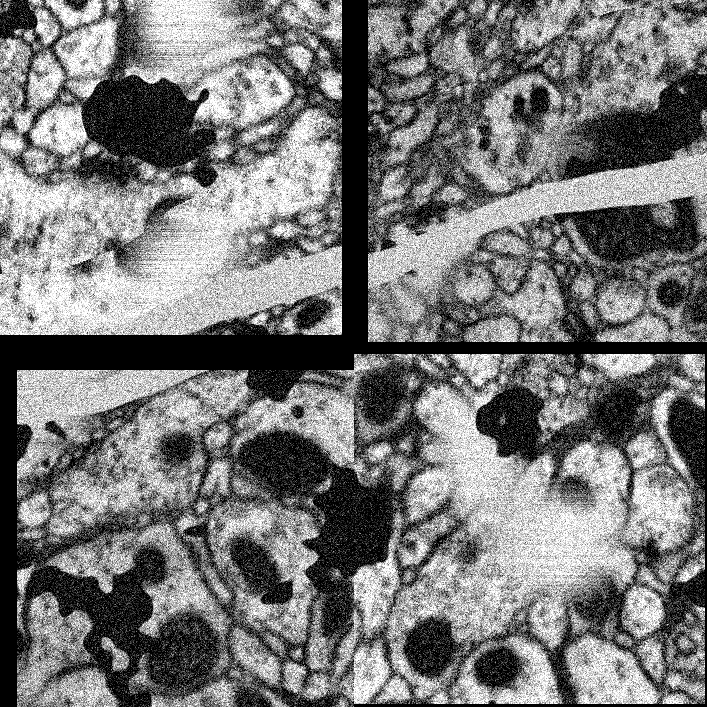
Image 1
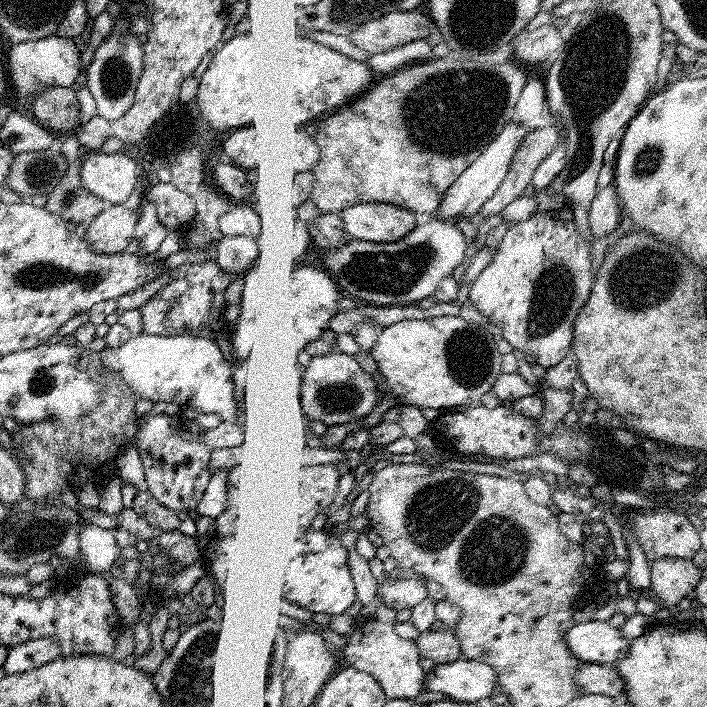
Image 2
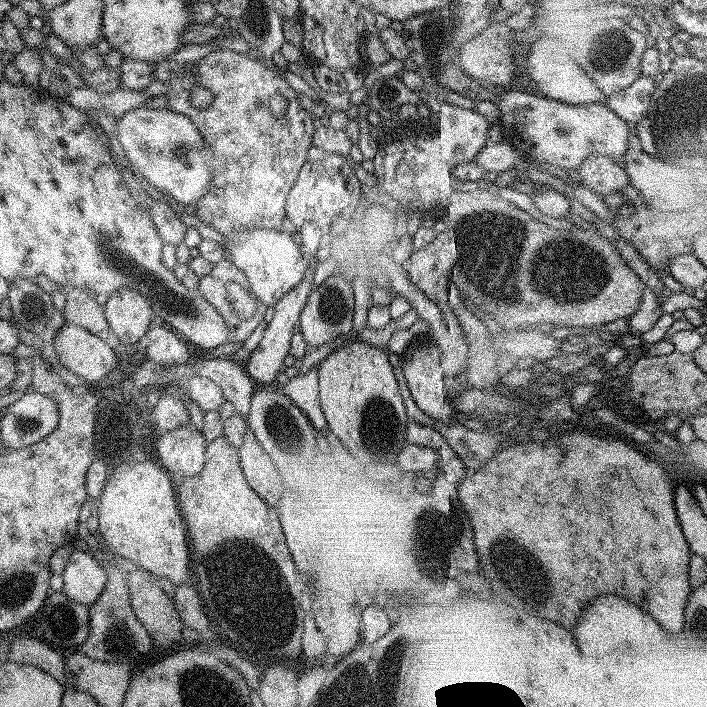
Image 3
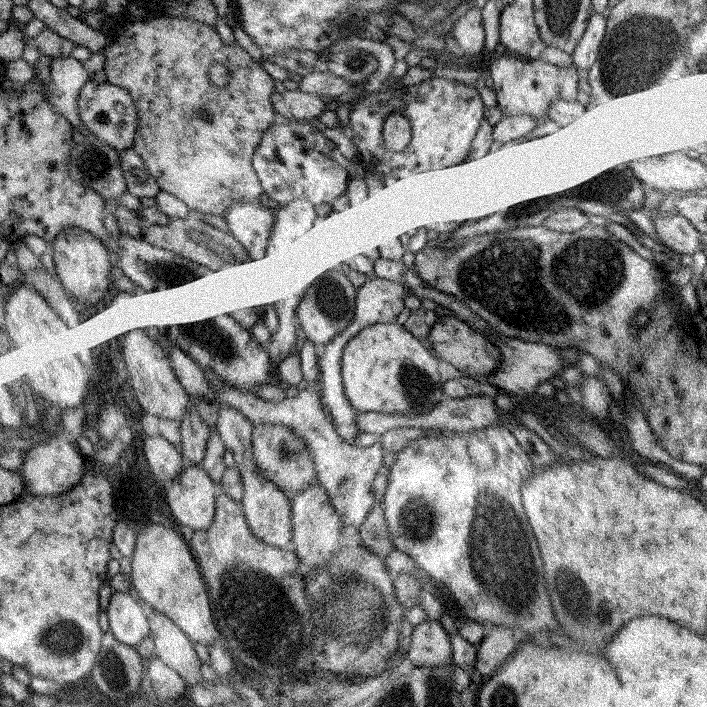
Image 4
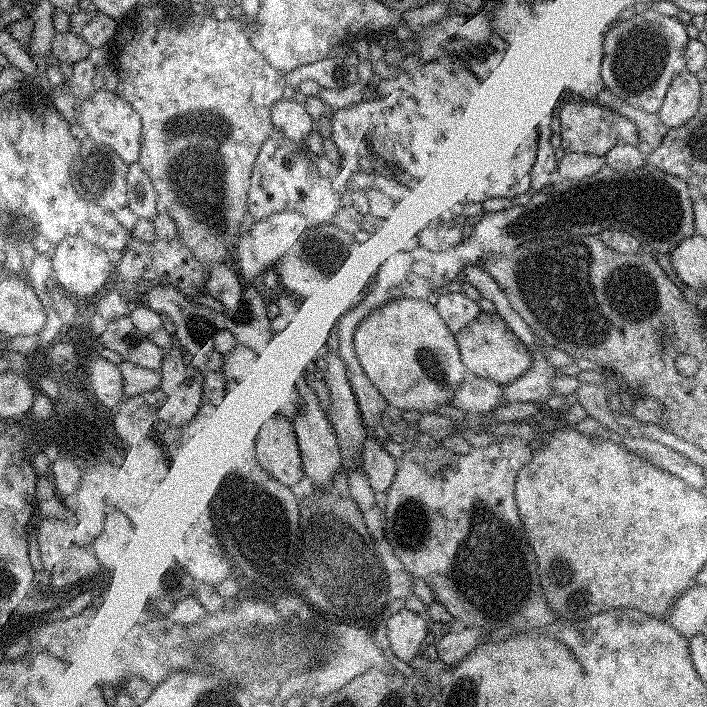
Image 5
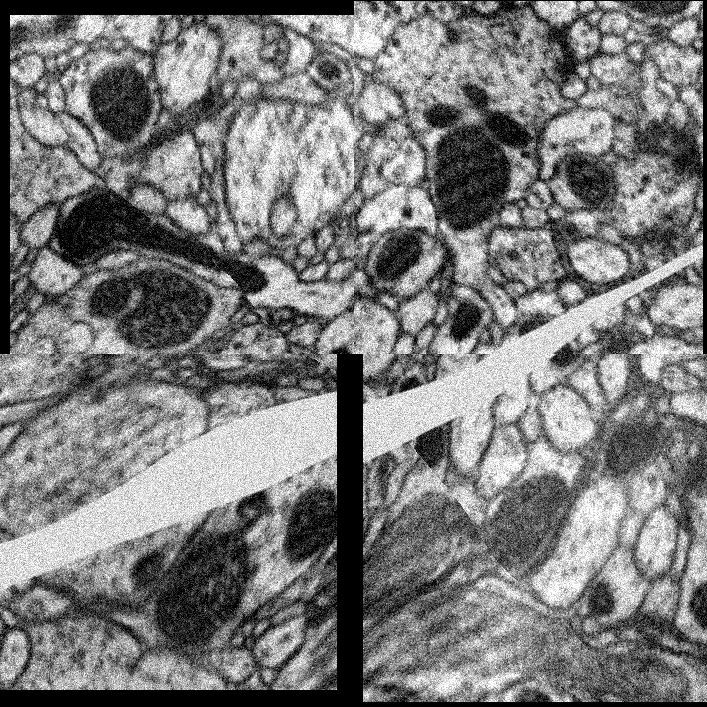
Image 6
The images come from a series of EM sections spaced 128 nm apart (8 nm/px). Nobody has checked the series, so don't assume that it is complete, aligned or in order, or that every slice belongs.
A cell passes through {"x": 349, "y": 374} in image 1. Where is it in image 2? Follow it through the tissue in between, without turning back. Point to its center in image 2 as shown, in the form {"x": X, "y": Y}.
{"x": 340, "y": 390}

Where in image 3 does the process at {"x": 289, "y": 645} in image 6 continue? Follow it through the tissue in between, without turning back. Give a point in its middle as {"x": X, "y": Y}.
{"x": 376, "y": 623}

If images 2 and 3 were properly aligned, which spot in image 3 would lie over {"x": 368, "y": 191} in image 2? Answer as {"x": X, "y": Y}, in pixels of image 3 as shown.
{"x": 242, "y": 486}

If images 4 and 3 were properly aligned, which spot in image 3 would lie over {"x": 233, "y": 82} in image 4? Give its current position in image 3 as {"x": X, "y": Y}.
{"x": 291, "y": 111}

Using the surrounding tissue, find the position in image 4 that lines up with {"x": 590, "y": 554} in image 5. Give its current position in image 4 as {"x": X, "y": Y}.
{"x": 602, "y": 564}

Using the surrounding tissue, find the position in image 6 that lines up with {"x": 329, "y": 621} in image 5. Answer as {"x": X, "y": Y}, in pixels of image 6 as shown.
{"x": 413, "y": 606}

